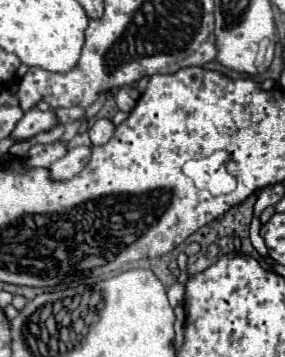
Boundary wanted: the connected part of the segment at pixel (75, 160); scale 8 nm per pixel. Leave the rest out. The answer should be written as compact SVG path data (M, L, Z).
M74 147L74 149L68 149L68 153L54 161L48 171L50 171L50 179L54 181L66 181L66 179L72 179L74 175L78 175L86 163L90 159L90 147Z

